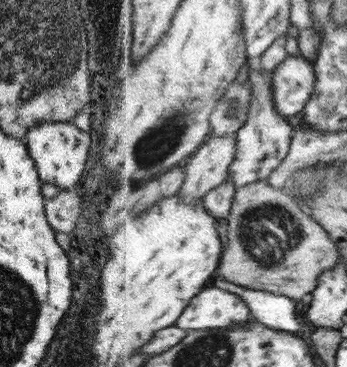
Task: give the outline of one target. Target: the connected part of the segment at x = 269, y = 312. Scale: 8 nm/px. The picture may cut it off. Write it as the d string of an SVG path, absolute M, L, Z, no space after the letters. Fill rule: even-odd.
M223 278L215 281L217 287L230 291L249 306L254 320L264 323L267 327L291 333L300 333L301 323L297 317L297 301L283 294L265 290L255 291Z

